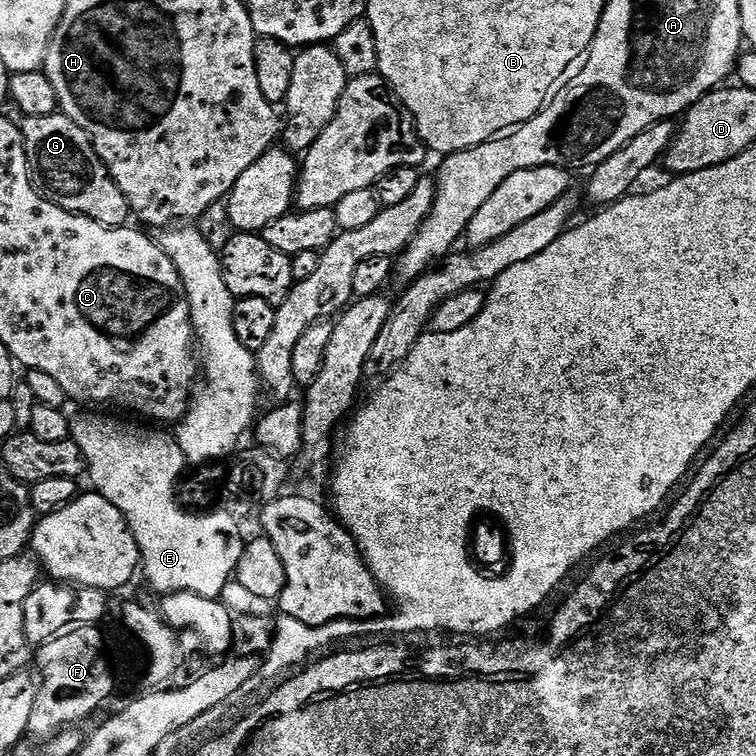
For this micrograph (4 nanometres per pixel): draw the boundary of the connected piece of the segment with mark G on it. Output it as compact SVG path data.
M63 114L23 121L24 149L28 174L36 193L67 212L90 218L107 228L122 228L129 223L128 203L114 178L93 150L86 130Z

